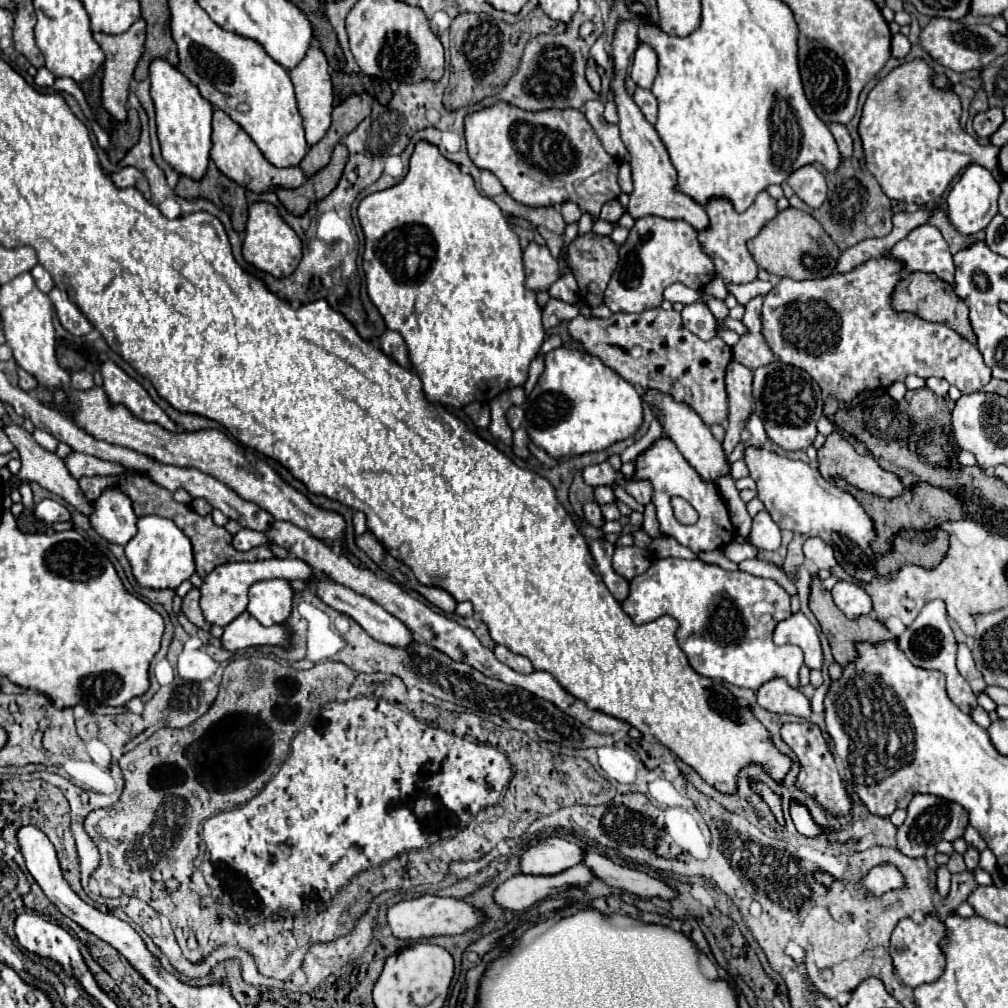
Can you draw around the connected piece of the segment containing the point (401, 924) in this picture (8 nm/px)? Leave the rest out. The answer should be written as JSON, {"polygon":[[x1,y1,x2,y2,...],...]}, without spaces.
{"polygon":[[423,895,419,899,401,901,387,909,387,925,397,939,421,939,435,935,459,935,485,921,485,917,461,899]]}

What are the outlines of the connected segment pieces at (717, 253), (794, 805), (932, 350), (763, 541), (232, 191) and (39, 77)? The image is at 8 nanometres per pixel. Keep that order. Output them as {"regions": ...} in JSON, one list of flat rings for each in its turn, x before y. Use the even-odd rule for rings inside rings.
{"regions":[[[763,191,757,195,755,203,745,213,737,213,733,205,725,199,709,201,705,205,705,211,709,215,711,227,707,231,699,231,699,241,703,245,703,251,713,259,715,271,717,273,757,273,759,265,747,251,747,241,753,239,765,227,765,223,769,223,769,219,773,219,779,213,777,201,767,191]],[[789,801,789,817,791,817,797,833,803,835,803,837,813,839,813,837,817,837,817,835,833,833,833,827,821,827,821,825,817,825,817,823,813,821,809,809,807,809,803,803,799,803,799,801]],[[887,253,857,265,849,273,835,273,827,279,781,279,781,283,777,283,765,295,763,309,763,333,767,343,771,345,771,351,781,363,807,371,819,383,821,391,831,397,837,397,845,405,851,405,851,401,861,391,889,387,895,381,905,381,907,375,917,375,923,379,943,377,951,385,955,385,963,395,981,391,991,381,991,371,973,343,969,343,967,339,963,339,953,329,941,323,925,321,913,313,893,311,891,297,901,277,903,263,889,257]],[[759,511,753,517,753,529,749,535,749,543,761,551,775,551,781,545,781,529,771,519,767,511]],[[209,163,207,175,201,181,181,177,175,195,183,199,207,199,219,209,227,211,233,223,233,229,241,233,247,225,247,199,245,189,235,181,227,179,213,163]],[[41,67,37,71,37,75,35,75,35,85,39,85,39,87,53,87,53,81,55,81,53,73,49,69,45,69,45,67]]]}

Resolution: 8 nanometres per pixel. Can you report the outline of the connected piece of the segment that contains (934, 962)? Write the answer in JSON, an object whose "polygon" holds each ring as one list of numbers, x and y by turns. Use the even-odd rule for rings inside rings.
{"polygon":[[927,915,923,925,913,923,913,919,901,919,897,923,897,927,891,933,891,941,889,941,889,953,891,953,891,961,893,961,893,969,895,975,899,977,899,981,909,987,915,989,923,983,933,983,939,979,939,975,943,973,943,965,945,965,945,957,939,949,939,941,947,935,945,925,935,917,935,915]]}

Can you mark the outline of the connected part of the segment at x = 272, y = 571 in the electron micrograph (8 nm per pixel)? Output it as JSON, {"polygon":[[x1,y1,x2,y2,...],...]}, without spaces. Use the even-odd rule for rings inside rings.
{"polygon":[[269,559,269,561,241,561,241,563,225,563,221,567,215,567,201,583,199,591,201,591,201,611,207,623,211,625,219,625,225,627,229,625,237,615,241,615,247,607,247,591,253,583,263,581,263,579,299,579,299,581,307,581,311,577,315,577,317,573,301,559]]}

